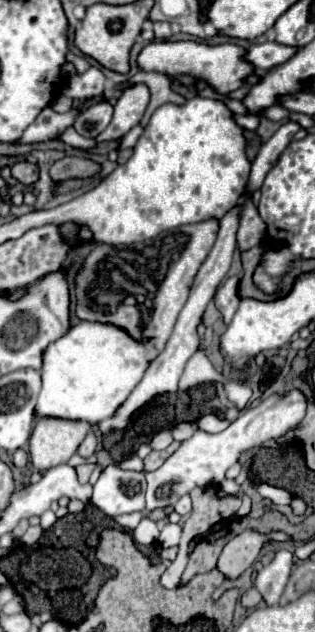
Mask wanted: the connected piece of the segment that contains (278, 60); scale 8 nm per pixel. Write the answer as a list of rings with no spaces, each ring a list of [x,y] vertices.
[[[263,42],[263,44],[251,44],[245,58],[255,64],[259,74],[263,74],[263,70],[287,62],[295,52],[297,50],[293,50],[293,46],[277,46],[277,42]]]

